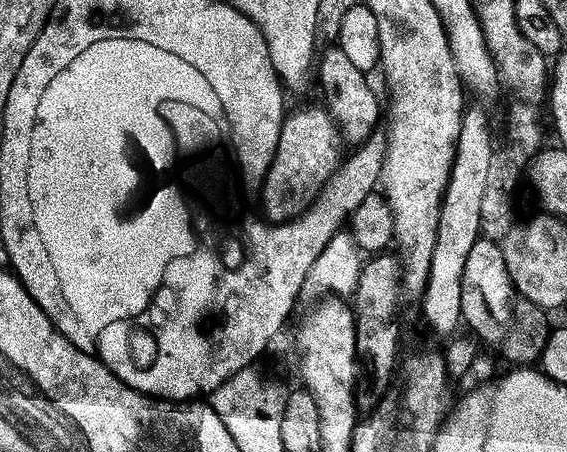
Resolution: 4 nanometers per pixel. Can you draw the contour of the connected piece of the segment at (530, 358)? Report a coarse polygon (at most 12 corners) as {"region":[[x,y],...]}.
{"region":[[496,242],[473,243],[462,324],[492,354],[542,358],[548,314],[515,290]]}

